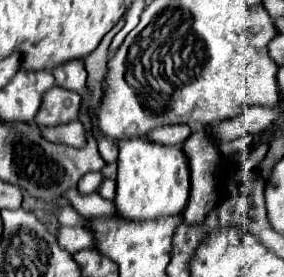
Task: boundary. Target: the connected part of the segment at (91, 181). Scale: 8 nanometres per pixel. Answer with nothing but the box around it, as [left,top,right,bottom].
[78,172,102,194]

